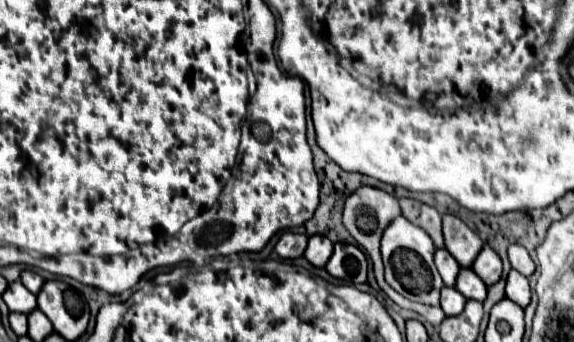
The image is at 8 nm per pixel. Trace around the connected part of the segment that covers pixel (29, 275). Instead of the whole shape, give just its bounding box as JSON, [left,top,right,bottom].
[20,272,44,294]

